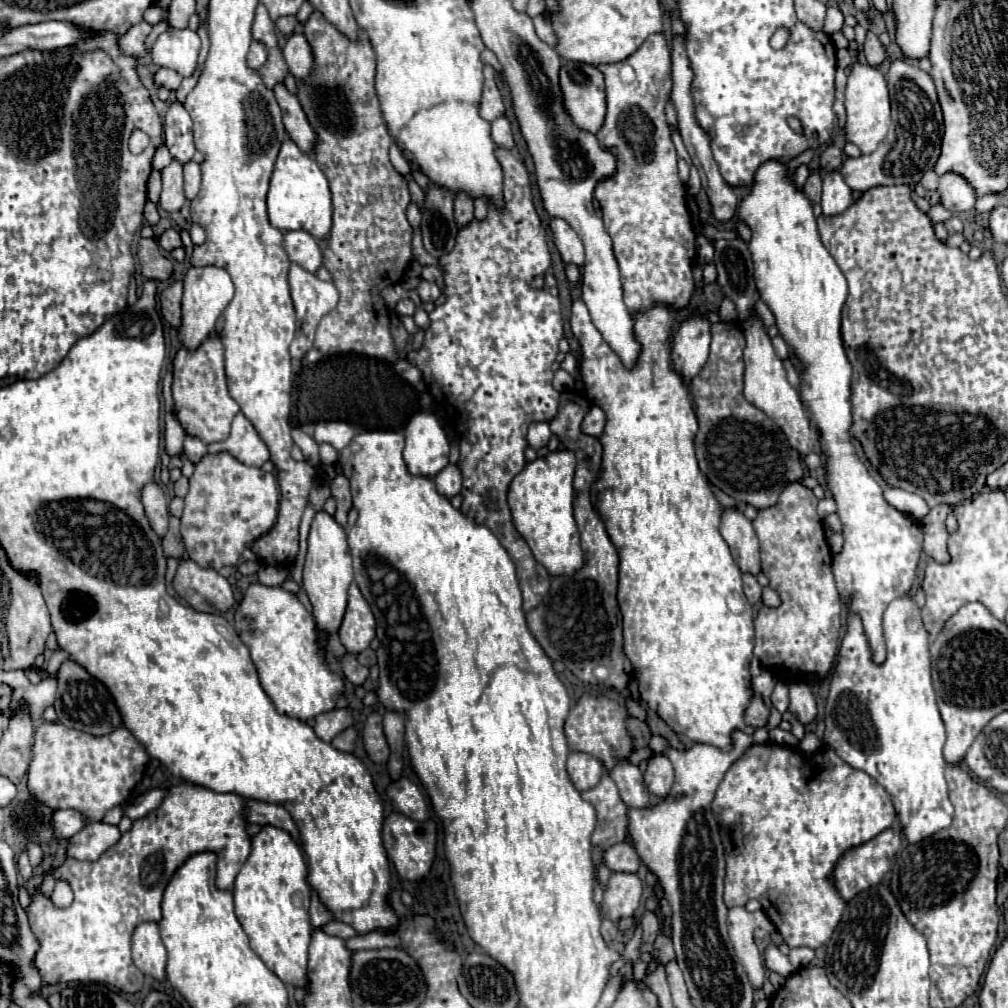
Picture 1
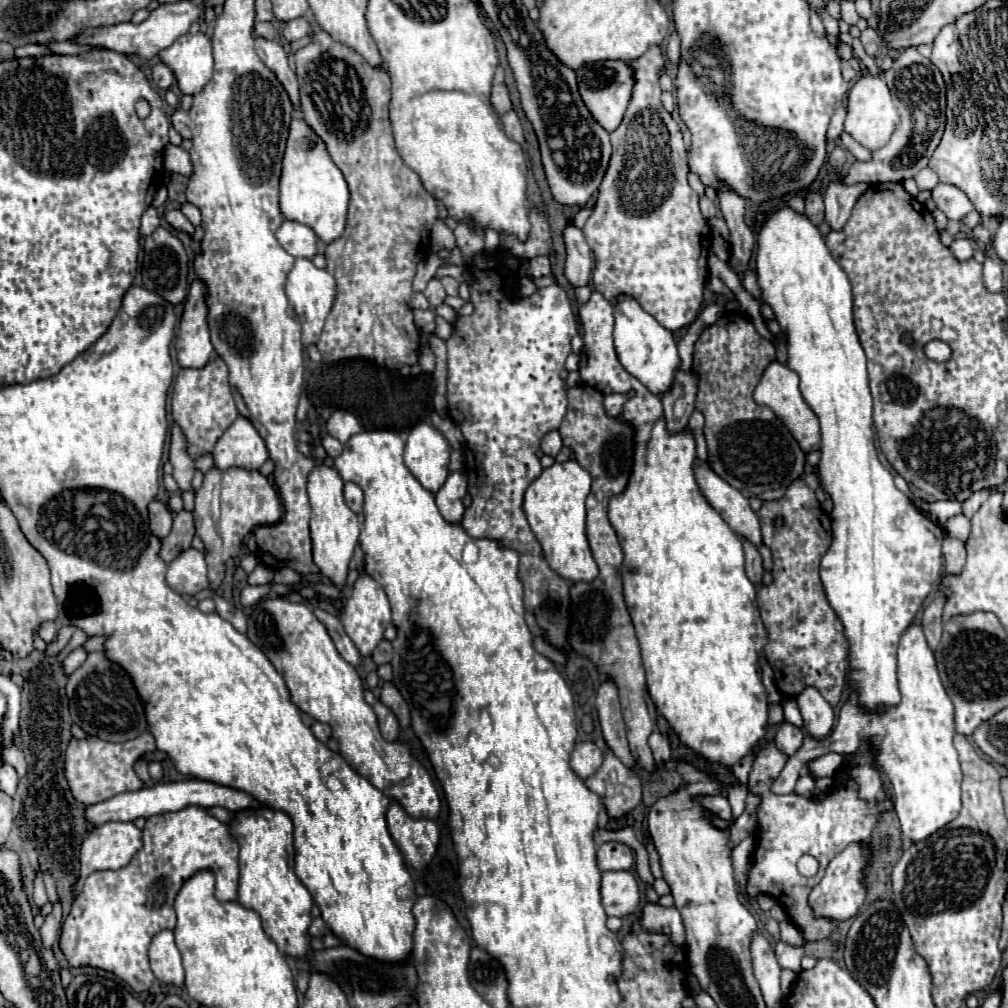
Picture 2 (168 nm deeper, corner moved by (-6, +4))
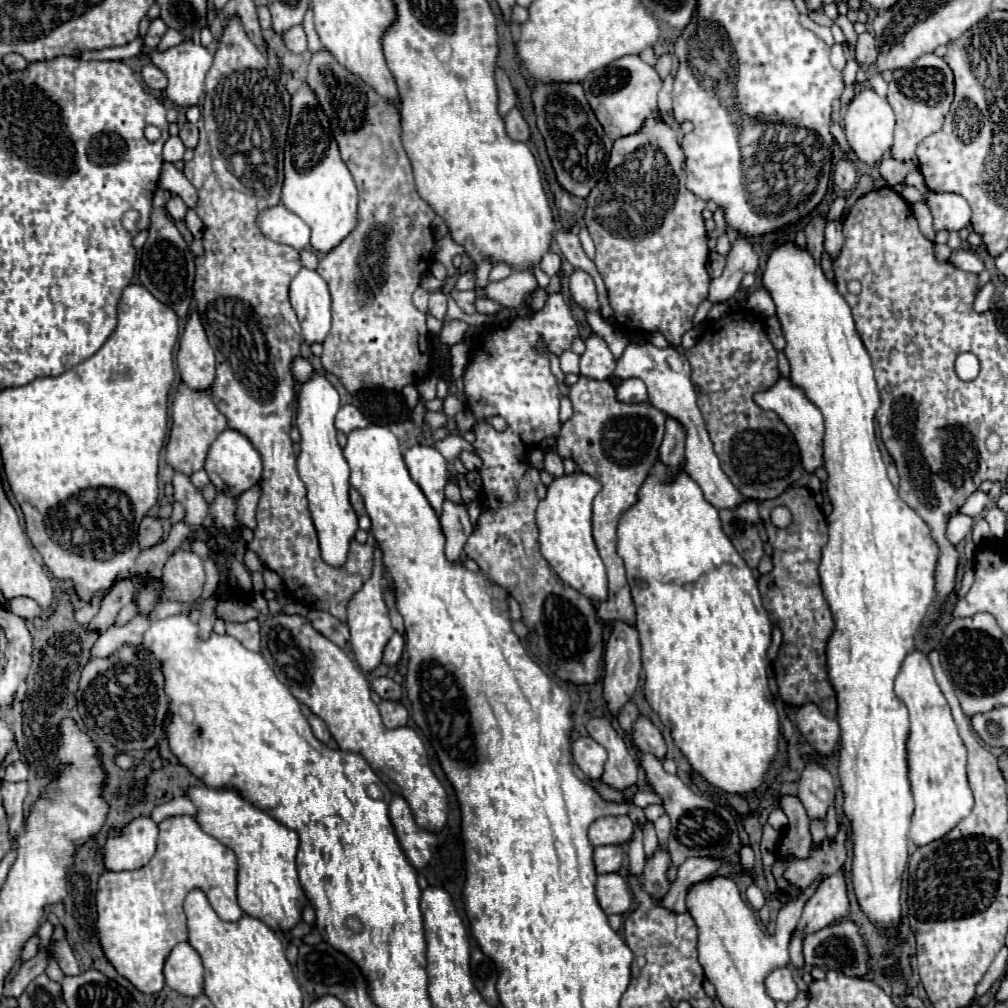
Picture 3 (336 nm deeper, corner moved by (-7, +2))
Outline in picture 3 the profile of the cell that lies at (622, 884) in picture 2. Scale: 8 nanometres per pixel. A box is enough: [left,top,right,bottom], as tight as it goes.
[595,873,631,915]

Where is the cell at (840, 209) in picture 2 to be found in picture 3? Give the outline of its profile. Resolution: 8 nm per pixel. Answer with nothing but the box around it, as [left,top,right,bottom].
[825,221,845,259]

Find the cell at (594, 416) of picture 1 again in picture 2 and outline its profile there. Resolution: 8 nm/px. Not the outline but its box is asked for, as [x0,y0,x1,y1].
[604,395,626,417]

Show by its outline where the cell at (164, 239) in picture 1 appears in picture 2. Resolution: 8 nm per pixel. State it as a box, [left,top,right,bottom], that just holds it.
[166,209,194,235]

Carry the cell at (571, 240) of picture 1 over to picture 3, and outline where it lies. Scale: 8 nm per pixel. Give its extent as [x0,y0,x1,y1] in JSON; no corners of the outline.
[569,269,601,313]

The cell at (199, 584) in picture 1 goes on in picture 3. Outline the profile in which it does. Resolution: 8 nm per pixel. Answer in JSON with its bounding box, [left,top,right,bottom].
[163,549,205,601]

